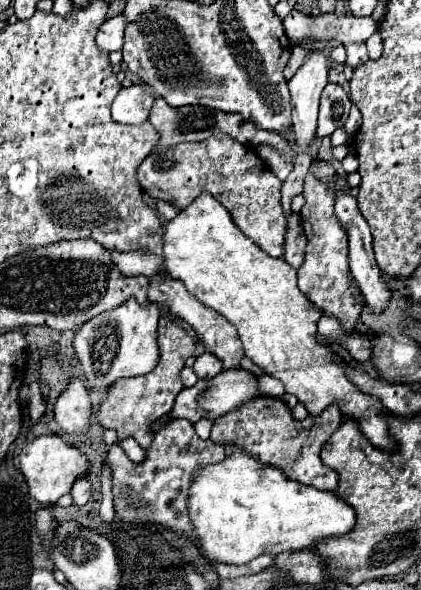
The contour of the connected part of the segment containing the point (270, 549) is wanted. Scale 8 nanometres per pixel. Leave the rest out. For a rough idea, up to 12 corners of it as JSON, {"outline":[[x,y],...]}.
{"outline":[[236,451],[194,473],[204,555],[244,565],[350,533],[356,511]]}

